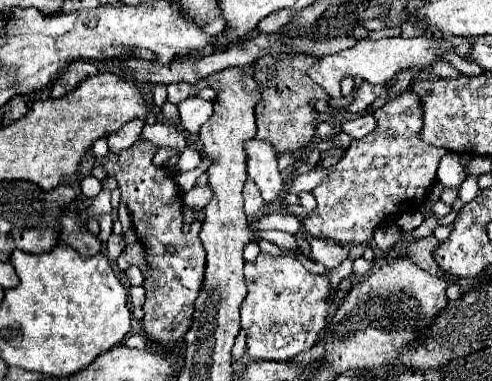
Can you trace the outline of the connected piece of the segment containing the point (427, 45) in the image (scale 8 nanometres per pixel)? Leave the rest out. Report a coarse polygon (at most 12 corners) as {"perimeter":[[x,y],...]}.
{"perimeter":[[432,37],[360,39],[306,73],[340,99],[340,81],[388,83],[452,49]]}

